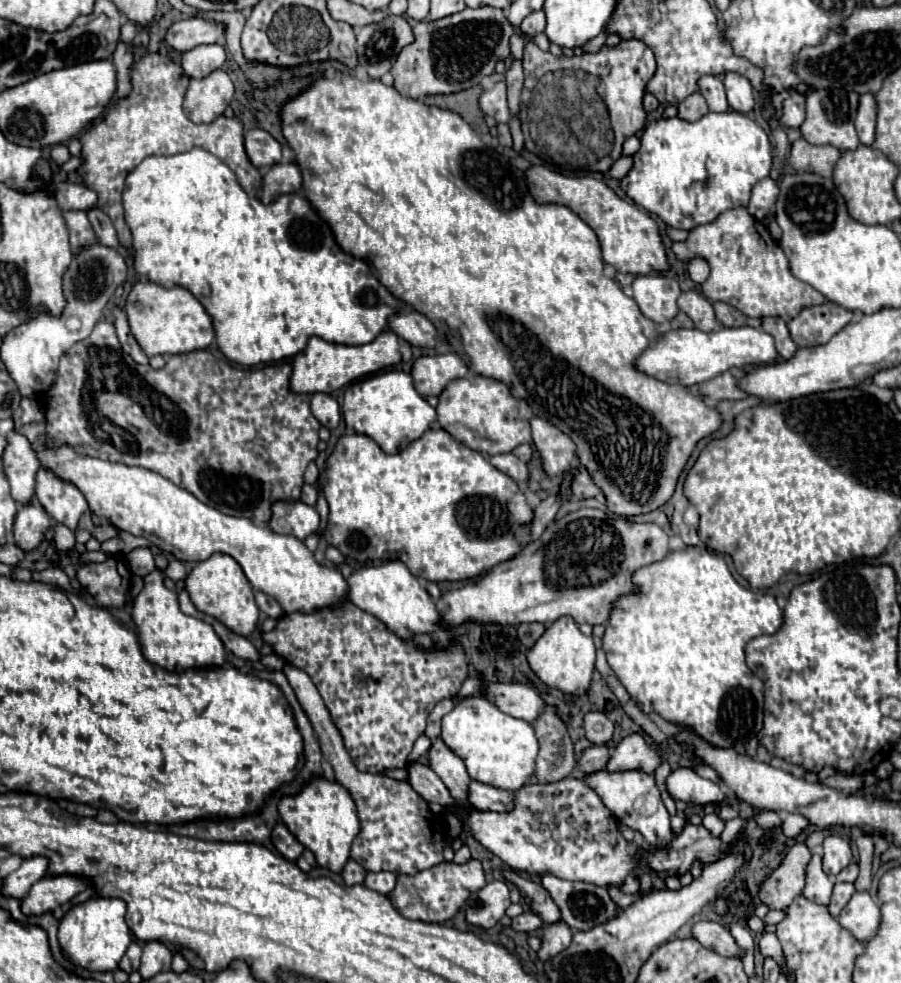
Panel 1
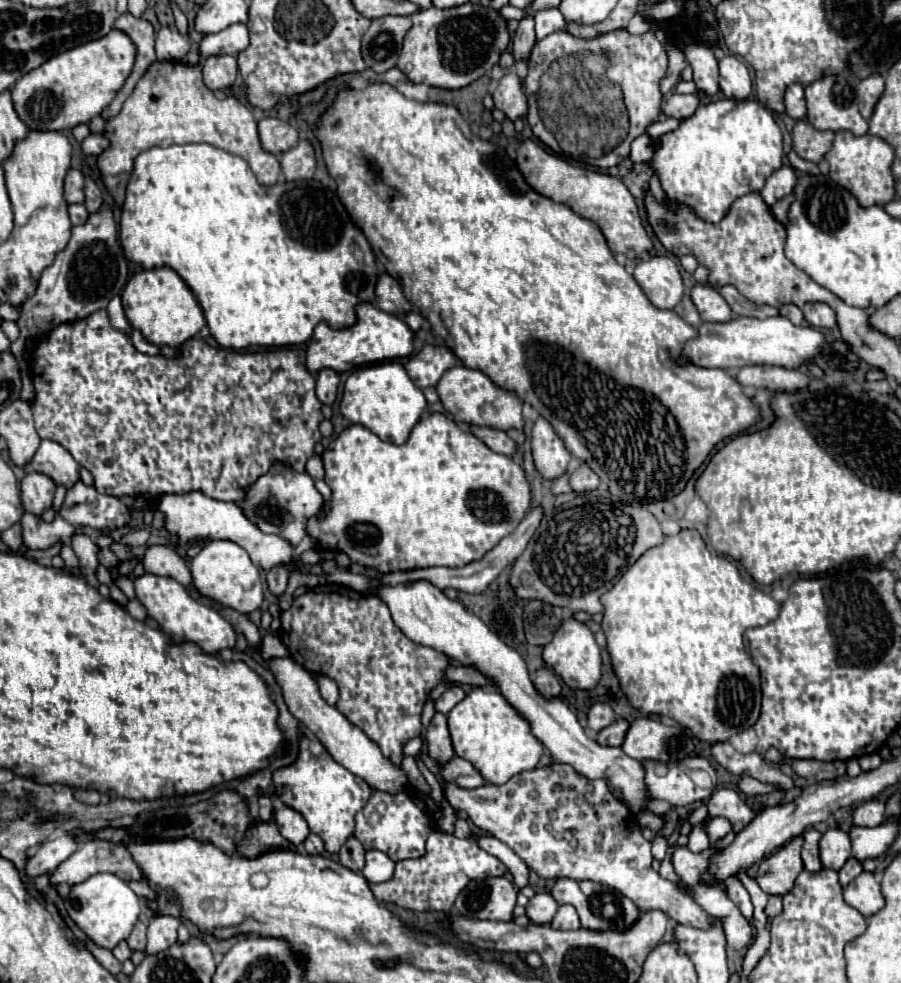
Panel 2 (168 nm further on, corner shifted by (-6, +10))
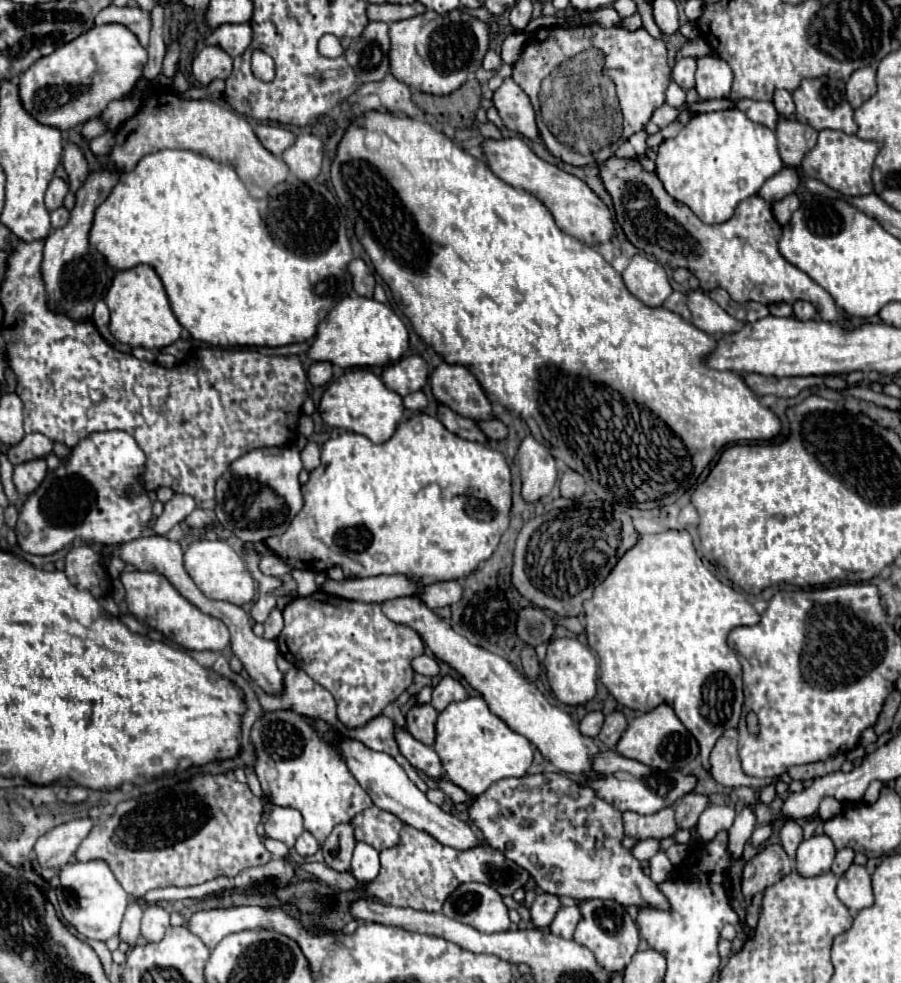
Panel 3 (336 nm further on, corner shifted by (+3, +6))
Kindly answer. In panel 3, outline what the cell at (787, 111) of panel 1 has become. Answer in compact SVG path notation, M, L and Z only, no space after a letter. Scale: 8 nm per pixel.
M777 89L775 97L773 97L773 105L775 105L775 109L781 117L791 117L795 113L795 105L793 105L793 99L791 99L789 91Z

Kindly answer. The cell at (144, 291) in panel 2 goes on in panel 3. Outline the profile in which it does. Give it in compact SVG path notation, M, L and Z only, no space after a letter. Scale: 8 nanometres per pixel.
M137 265L133 269L119 271L105 295L105 303L111 311L109 331L121 343L143 349L163 349L175 343L181 335L181 325L171 311L163 283L157 277L155 269L149 265Z

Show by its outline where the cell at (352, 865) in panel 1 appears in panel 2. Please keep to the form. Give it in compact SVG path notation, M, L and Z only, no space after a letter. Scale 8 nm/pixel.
M350 837L338 853L340 865L344 865L356 873L360 873L364 869L364 855L366 855L366 851L362 849L362 843L356 837Z

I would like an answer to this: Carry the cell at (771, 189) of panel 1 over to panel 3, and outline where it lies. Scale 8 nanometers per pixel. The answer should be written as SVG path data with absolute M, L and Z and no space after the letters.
M781 169L779 173L775 173L769 181L765 181L765 185L761 187L759 195L769 201L769 203L775 203L787 195L791 195L795 189L799 187L799 173L795 169Z

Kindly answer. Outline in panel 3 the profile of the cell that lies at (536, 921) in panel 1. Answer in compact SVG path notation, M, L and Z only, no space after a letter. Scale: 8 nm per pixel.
M539 893L537 899L531 905L531 919L533 925L539 929L545 929L551 925L551 921L555 919L557 911L561 909L561 901L557 895L549 895L549 893Z

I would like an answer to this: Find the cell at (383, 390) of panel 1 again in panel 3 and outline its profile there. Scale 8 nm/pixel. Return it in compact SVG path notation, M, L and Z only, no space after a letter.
M353 369L327 385L327 389L321 395L319 413L323 421L331 427L347 429L367 437L373 443L381 443L395 433L395 427L403 417L403 401L397 393L385 387L381 377L373 375L367 369Z

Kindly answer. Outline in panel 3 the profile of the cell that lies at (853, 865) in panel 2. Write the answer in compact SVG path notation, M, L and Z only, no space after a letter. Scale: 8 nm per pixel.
M849 847L839 849L837 855L835 855L835 861L833 861L831 871L833 871L837 877L841 877L841 873L845 873L845 869L849 869L849 865L853 863L853 855L855 855L855 851L849 849Z

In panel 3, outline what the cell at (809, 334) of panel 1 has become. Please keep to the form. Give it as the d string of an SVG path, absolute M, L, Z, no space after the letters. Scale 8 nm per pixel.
M795 301L793 309L795 309L795 317L801 317L801 321L809 321L809 317L817 317L815 307L807 301Z

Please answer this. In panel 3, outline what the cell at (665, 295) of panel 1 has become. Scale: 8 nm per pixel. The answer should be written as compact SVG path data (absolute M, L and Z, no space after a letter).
M635 255L627 269L623 271L623 281L627 289L645 305L659 307L671 295L671 285L665 269L647 259L645 255Z

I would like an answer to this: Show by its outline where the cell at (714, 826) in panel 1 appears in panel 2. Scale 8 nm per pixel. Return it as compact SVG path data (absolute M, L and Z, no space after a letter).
M710 817L706 821L706 833L708 833L710 841L716 841L716 839L724 837L730 829L732 829L732 825L726 817Z

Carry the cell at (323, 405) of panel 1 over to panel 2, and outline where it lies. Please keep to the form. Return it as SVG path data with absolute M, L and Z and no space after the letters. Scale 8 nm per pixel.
M322 369L318 373L318 379L316 379L316 397L324 403L324 405L332 405L336 401L336 395L338 395L338 373L332 371L332 369Z

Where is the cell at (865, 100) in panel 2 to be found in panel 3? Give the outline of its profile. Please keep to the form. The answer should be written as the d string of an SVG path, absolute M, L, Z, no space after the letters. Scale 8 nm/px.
M865 67L851 73L847 79L847 99L853 109L863 105L875 93L875 69Z

